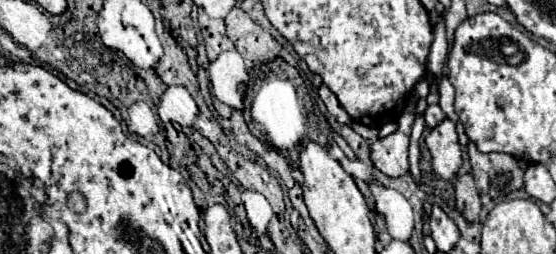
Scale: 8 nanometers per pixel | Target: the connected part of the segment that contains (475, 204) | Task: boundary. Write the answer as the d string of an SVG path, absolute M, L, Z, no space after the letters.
M463 174L455 182L455 200L457 200L457 210L463 214L463 218L471 224L479 222L481 214L481 200L479 192L475 188L475 180L471 174Z

